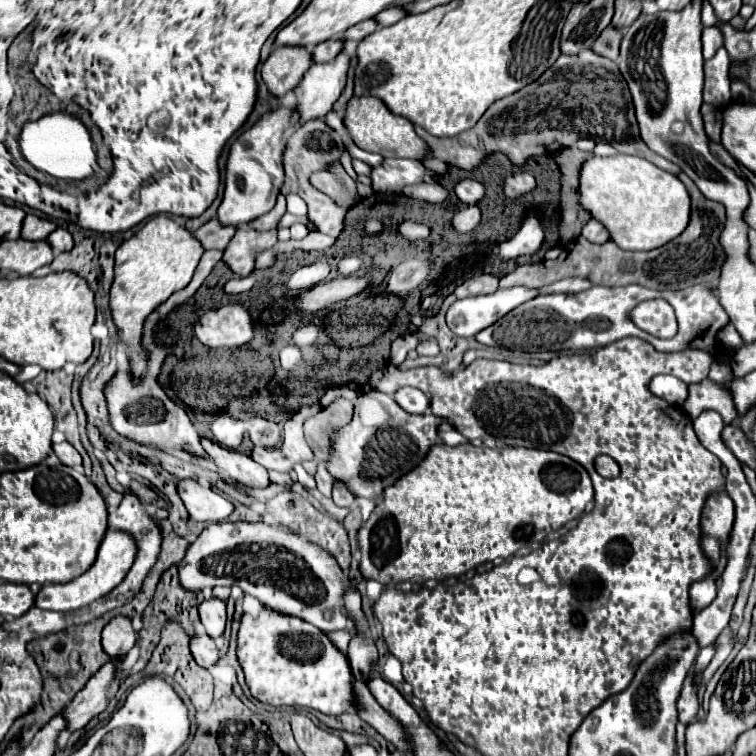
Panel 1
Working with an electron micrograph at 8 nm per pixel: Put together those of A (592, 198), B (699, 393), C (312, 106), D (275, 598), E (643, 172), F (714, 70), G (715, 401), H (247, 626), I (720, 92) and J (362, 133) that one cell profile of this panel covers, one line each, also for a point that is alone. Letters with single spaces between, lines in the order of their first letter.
A E
B G
C
D
F I
H
J

